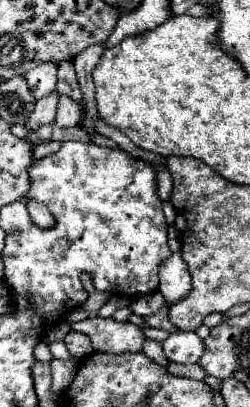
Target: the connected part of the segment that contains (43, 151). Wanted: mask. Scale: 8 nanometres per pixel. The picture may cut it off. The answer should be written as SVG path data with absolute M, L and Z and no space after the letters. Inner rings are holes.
M56 141L44 142L34 147L33 155L36 159L44 158L54 152L57 152L60 148L60 143Z

